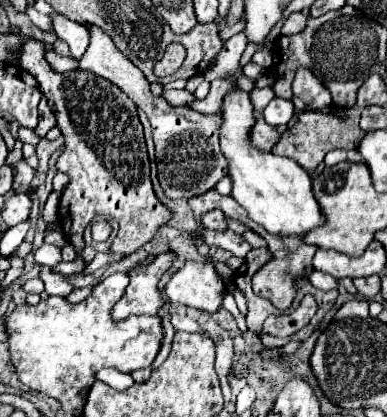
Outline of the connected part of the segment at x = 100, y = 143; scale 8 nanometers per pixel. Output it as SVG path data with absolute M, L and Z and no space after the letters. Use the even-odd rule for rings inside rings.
M32 39L24 45L22 67L32 73L54 109L58 127L66 139L64 151L56 161L56 169L70 177L60 197L58 223L76 249L76 259L70 265L56 265L62 275L78 275L86 269L82 259L84 227L98 215L108 215L118 223L118 235L112 241L110 253L130 255L144 243L152 241L162 225L172 219L172 211L160 203L150 181L150 161L144 141L144 127L138 119L136 105L126 93L120 93L110 81L90 71L56 73L44 59L42 43Z

